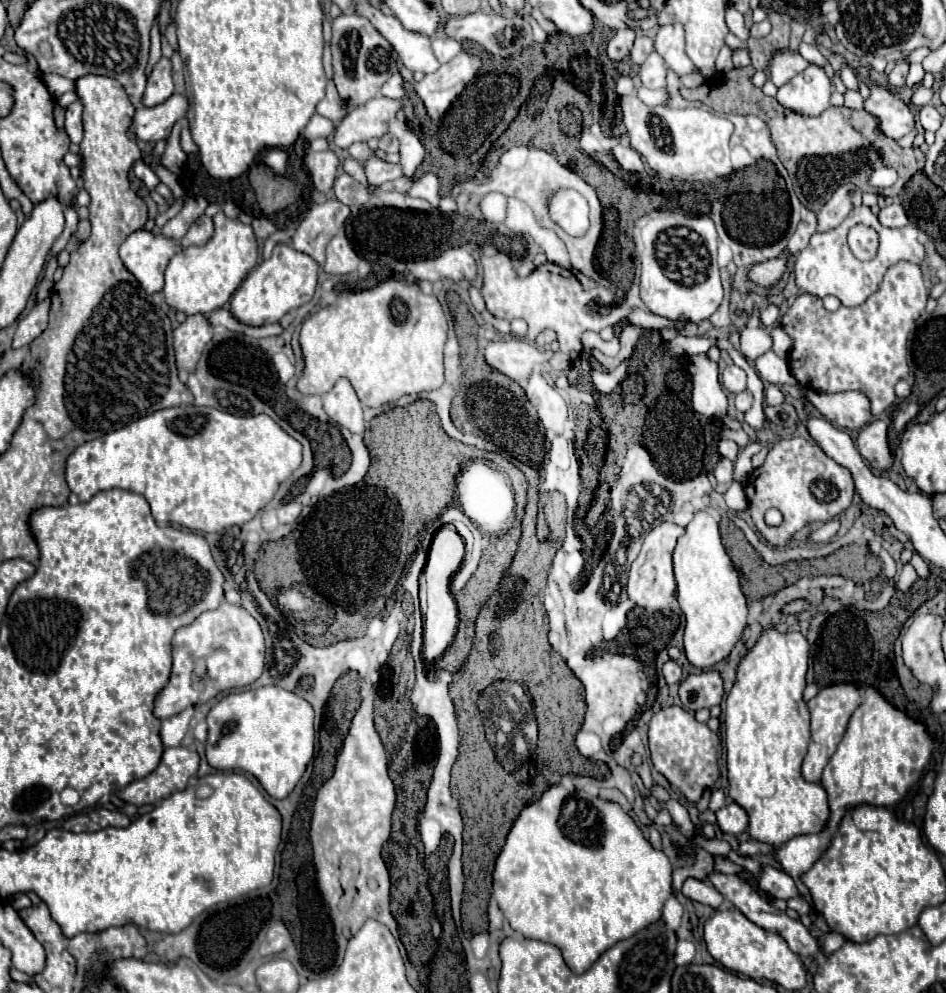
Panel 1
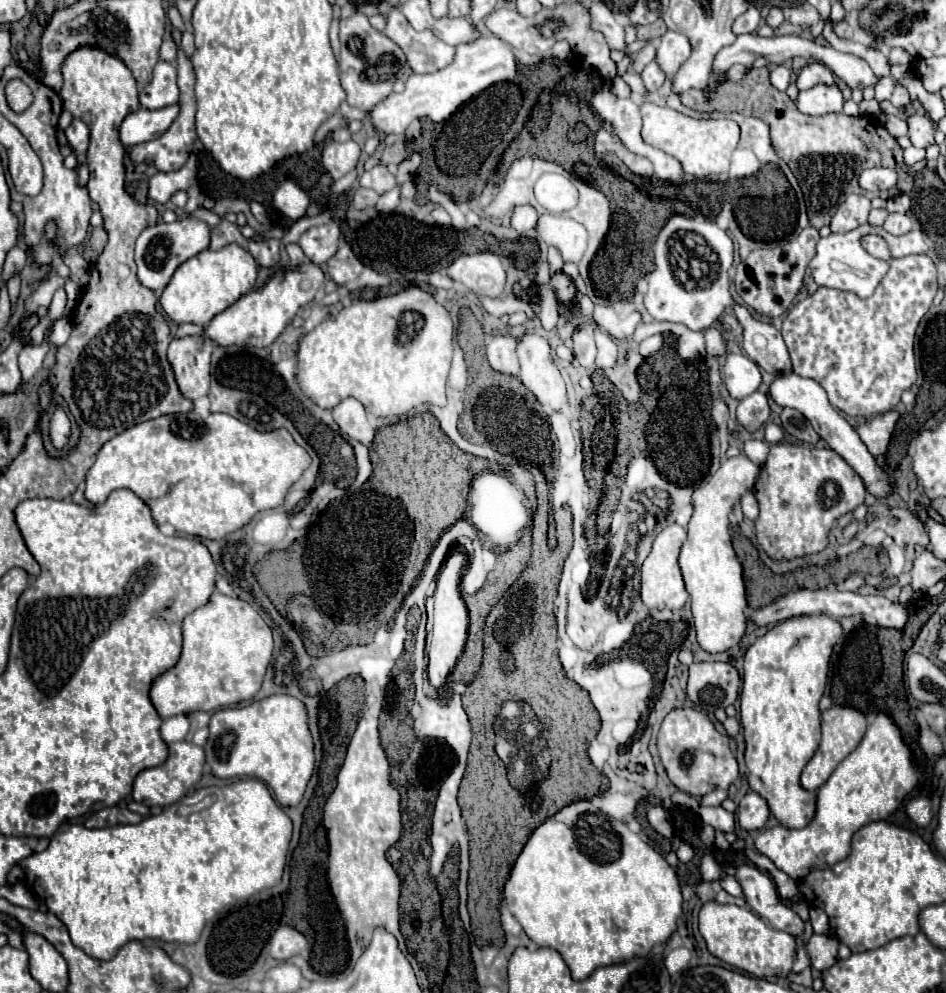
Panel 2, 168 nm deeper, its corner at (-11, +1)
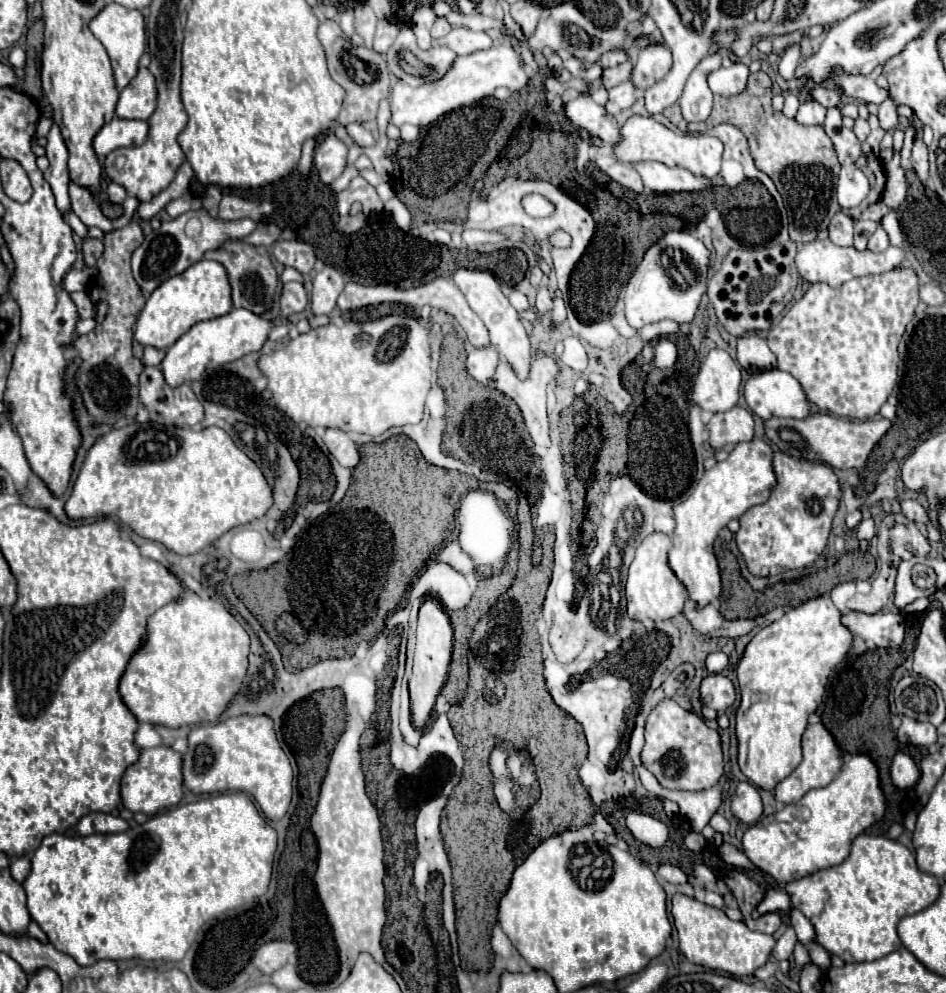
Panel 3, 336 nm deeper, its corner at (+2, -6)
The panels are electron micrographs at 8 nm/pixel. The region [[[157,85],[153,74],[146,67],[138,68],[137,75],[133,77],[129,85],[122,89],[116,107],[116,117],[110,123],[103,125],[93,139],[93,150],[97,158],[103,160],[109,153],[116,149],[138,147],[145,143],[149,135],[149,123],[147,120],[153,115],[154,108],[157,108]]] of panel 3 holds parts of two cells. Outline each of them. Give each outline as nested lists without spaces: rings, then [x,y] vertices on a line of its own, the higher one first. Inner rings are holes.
[[[146,67],[138,68],[137,75],[122,89],[116,107],[116,117],[121,119],[148,120],[157,108],[157,85],[153,74]]]
[[[113,117],[103,125],[93,139],[93,150],[97,158],[103,160],[116,149],[138,147],[145,143],[149,135],[147,120],[121,119]]]

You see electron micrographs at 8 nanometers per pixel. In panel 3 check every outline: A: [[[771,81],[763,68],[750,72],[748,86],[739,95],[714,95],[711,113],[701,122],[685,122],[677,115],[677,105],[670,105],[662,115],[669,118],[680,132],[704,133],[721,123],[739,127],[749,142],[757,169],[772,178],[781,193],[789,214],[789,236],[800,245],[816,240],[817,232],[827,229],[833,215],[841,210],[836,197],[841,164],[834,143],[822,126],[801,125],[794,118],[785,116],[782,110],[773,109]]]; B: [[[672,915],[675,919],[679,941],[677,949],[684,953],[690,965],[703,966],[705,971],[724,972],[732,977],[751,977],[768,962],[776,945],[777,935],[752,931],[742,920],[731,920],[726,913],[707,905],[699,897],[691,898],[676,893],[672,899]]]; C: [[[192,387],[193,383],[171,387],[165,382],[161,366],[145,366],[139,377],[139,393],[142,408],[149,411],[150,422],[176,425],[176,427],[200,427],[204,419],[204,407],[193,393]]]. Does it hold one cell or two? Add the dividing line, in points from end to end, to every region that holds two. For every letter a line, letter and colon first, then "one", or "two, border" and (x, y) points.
A: one
B: one
C: one

